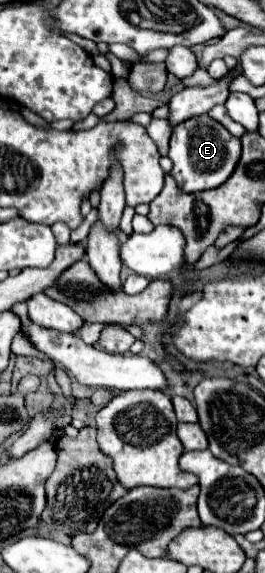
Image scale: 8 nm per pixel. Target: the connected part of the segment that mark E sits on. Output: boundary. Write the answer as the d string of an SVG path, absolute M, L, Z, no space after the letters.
M200 115L200 117L192 117L172 129L168 157L174 163L172 177L184 191L192 193L192 191L214 189L232 175L232 171L240 159L240 139L232 137L212 117Z

